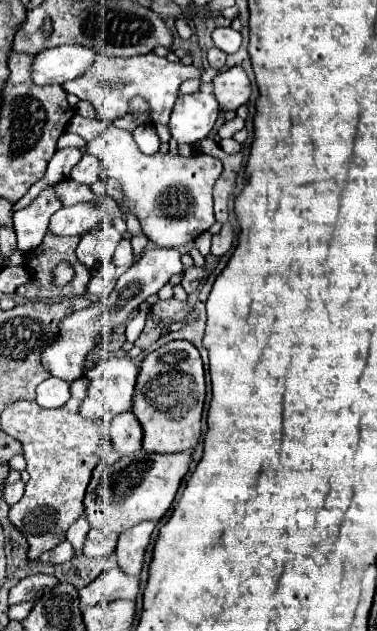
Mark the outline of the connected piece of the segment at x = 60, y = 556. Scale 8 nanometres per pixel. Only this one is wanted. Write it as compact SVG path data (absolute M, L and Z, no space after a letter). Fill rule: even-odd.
M64 539L58 547L50 549L48 553L42 553L42 555L40 555L40 561L42 561L42 563L54 563L54 565L58 565L58 563L70 561L72 557L74 557L74 549L70 549L70 541Z

